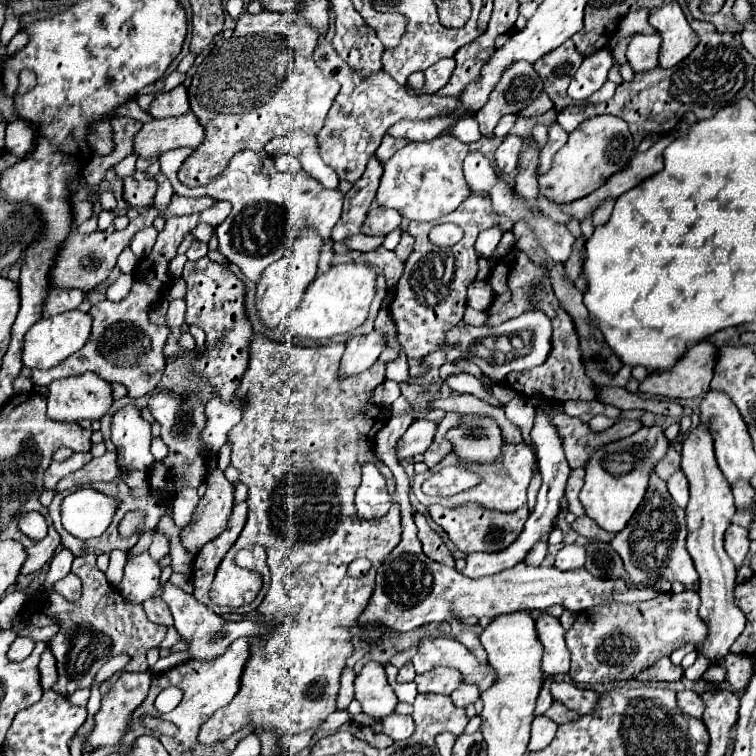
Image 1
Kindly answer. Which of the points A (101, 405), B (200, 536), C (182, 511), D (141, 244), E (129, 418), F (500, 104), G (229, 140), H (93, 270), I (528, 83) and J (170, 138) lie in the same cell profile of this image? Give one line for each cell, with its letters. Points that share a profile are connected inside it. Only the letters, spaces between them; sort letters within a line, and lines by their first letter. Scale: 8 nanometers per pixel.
A
B
C
D
E
F I
G
H
J

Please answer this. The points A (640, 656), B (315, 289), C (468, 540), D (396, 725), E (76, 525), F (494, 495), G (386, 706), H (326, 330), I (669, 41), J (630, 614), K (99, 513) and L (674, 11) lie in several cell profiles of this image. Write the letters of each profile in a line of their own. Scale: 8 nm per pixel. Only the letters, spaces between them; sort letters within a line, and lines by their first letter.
A J
B H
C
D
E K
F
G
I L

